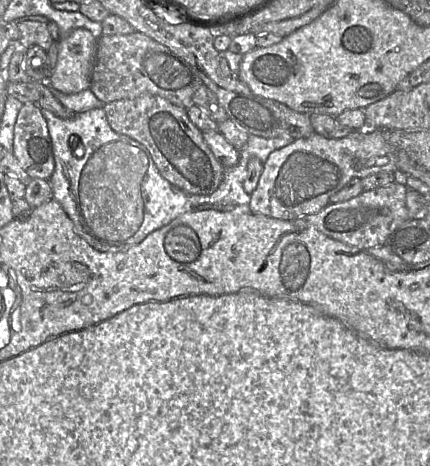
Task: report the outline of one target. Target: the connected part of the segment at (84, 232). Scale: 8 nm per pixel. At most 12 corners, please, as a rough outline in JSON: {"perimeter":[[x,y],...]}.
{"perimeter":[[103,106],[47,109],[53,199],[103,252],[196,209],[247,209],[248,161],[292,137],[249,135],[217,190],[160,174]]}

